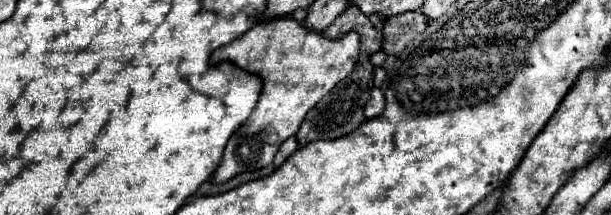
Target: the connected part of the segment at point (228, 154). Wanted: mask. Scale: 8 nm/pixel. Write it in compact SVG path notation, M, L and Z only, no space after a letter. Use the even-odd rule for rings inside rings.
M289 16L259 22L241 38L213 52L213 66L219 62L231 62L263 80L257 108L229 138L223 160L213 174L213 182L223 184L241 172L269 166L279 146L299 132L299 126L307 112L325 94L329 94L337 82L345 80L353 72L357 56L359 36L355 32L349 32L339 40L329 40L321 32L303 28L301 22Z

